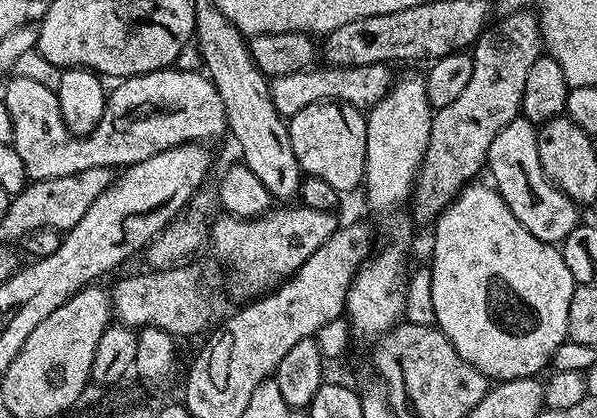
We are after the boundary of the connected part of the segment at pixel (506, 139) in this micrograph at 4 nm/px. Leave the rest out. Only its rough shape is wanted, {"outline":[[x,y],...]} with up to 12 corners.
{"outline":[[535,122],[492,139],[486,169],[536,239],[560,243],[579,206],[540,167]]}

